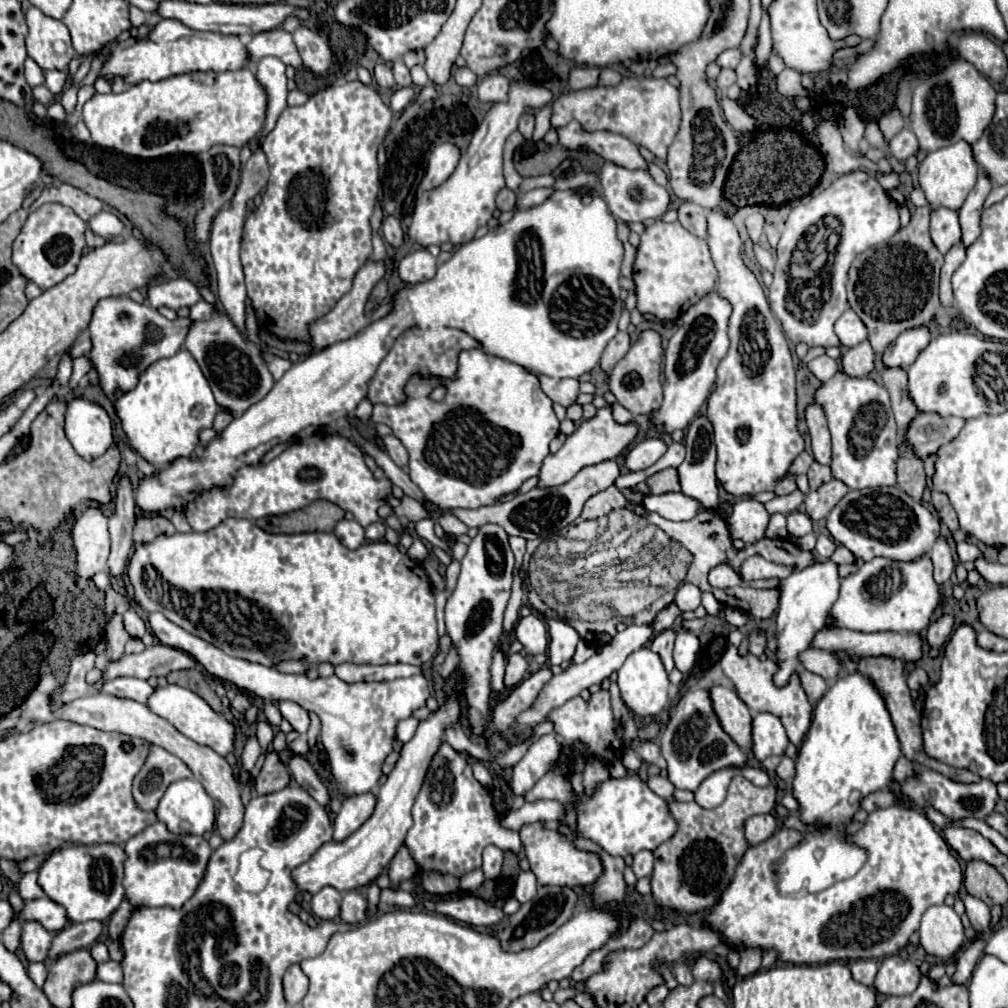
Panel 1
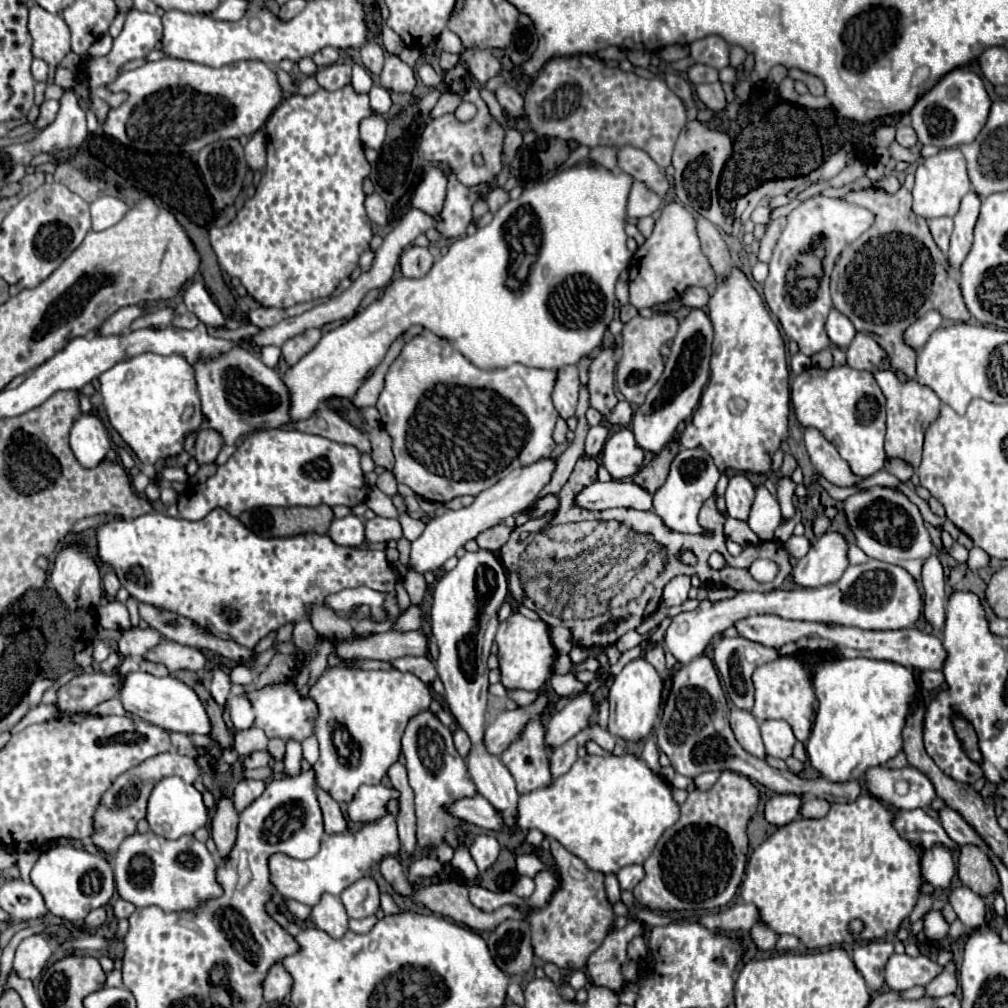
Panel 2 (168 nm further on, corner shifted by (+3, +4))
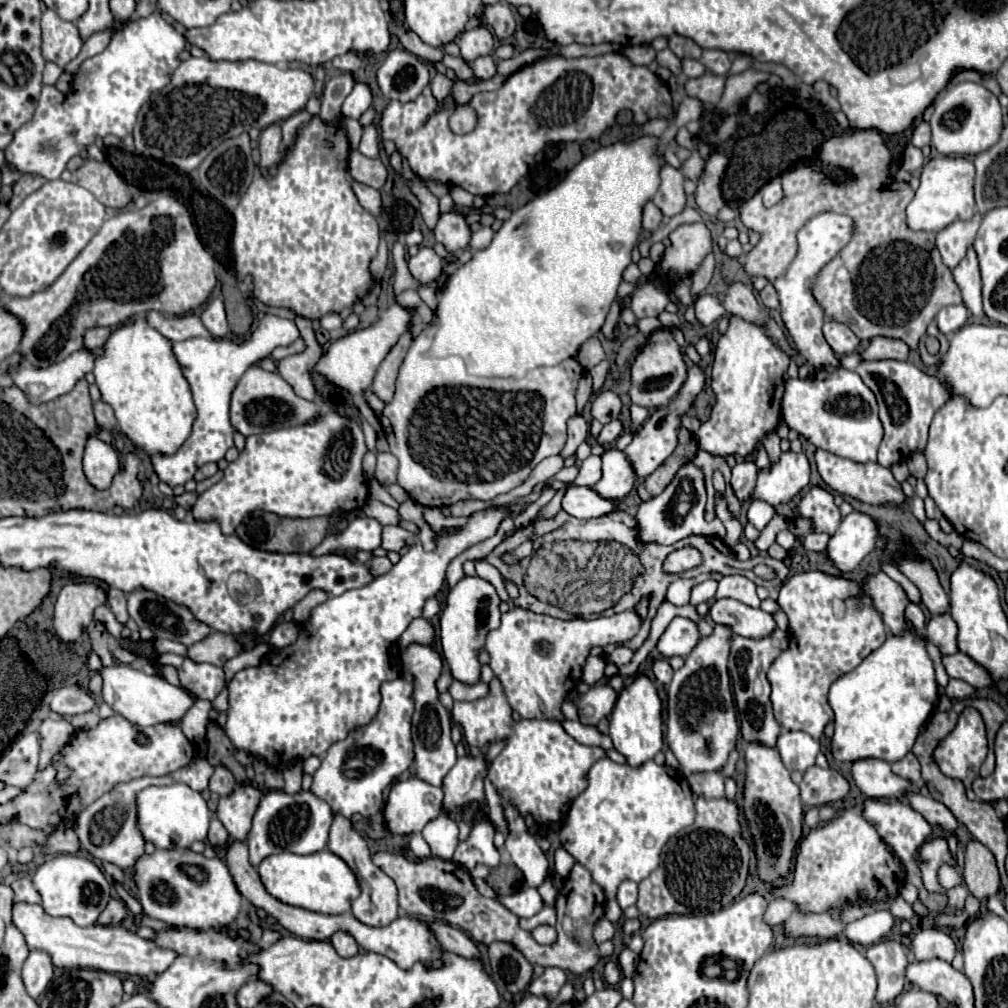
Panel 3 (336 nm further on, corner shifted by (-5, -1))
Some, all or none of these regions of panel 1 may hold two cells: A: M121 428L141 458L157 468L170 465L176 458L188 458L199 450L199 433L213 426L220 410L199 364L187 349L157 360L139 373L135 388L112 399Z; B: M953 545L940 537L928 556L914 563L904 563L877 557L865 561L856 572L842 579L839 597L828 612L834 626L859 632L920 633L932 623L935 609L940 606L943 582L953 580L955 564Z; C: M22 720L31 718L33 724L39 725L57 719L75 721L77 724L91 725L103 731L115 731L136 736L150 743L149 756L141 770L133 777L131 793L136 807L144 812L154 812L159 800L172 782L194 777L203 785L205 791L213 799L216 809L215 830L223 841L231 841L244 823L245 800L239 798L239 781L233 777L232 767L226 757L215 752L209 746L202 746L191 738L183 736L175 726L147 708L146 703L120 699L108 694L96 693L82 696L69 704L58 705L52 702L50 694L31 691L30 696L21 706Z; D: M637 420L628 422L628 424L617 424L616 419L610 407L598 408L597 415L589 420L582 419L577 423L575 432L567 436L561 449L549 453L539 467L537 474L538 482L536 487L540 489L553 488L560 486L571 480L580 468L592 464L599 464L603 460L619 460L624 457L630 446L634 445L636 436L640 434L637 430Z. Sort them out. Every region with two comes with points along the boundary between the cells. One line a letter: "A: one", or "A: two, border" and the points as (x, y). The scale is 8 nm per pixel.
A: one
B: two, border (929, 556), (932, 578), (941, 588)
C: two, border (150, 745), (158, 745), (176, 755), (193, 775)
D: one

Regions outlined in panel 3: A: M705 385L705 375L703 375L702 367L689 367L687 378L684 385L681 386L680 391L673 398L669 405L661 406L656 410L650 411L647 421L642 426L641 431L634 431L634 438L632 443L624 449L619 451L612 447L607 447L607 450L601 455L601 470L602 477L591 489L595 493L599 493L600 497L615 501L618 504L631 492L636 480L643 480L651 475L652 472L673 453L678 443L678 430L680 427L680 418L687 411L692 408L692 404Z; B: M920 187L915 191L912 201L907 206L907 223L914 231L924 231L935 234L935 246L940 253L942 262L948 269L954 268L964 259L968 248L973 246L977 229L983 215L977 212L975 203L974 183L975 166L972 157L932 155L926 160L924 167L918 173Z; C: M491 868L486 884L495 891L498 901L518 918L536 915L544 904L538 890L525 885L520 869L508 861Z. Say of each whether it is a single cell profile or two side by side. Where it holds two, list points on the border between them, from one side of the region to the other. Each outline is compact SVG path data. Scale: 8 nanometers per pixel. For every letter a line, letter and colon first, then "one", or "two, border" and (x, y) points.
A: two, border (623, 451), (623, 454), (630, 462), (634, 475), (638, 479)
B: two, border (975, 210), (970, 218), (953, 221), (935, 234)
C: two, border (524, 885), (511, 894), (497, 897)

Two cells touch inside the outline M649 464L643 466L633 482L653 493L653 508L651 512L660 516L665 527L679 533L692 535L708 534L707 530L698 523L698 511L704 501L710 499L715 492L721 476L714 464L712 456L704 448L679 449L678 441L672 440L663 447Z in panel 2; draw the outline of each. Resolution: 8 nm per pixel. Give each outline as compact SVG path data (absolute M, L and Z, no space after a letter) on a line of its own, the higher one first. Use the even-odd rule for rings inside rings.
M672 440L663 447L659 453L656 453L655 458L649 464L643 466L636 475L634 475L633 482L638 486L645 488L645 491L656 493L668 479L670 465L672 464L676 453L679 451L678 441Z
M704 448L679 449L676 453L668 479L653 493L653 508L651 512L660 516L665 527L679 533L692 535L708 534L707 530L698 523L698 511L704 501L710 499L715 492L716 485L721 476L714 464L712 456Z

